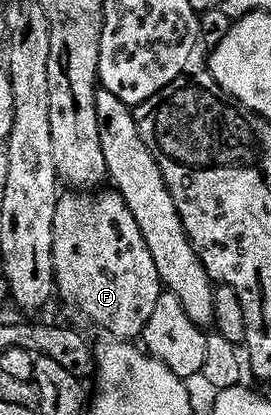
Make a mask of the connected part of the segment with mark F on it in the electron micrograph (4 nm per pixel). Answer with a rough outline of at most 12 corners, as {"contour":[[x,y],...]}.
{"contour":[[118,190],[53,218],[57,296],[129,342],[165,285]]}

